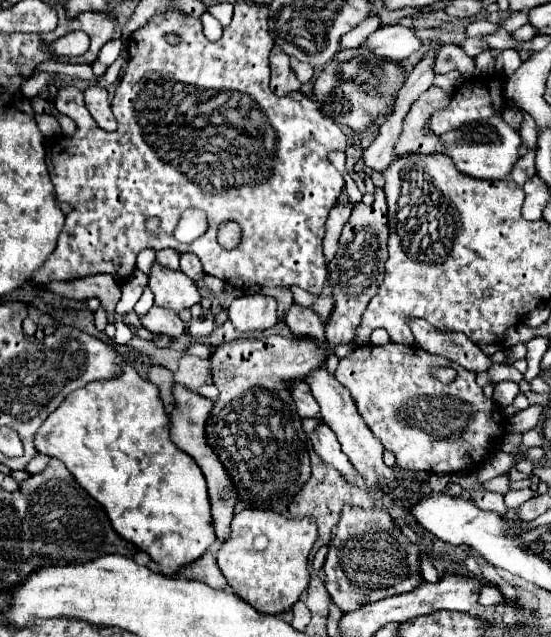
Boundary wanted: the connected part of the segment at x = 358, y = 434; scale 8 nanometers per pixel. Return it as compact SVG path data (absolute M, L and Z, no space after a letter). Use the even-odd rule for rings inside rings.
M323 366L321 370L309 374L309 376L305 378L305 382L309 384L309 388L311 388L315 400L317 400L319 406L321 406L321 418L323 418L323 422L335 432L335 436L337 436L337 440L339 440L339 444L341 444L341 450L349 456L351 464L353 464L353 466L357 468L357 472L363 476L365 486L367 486L369 490L373 490L375 494L385 492L385 490L389 488L389 484L395 480L395 474L393 474L391 468L387 468L387 466L383 464L383 446L381 446L381 442L371 434L371 430L365 426L365 422L363 422L361 414L357 412L357 406L355 406L355 402L353 402L353 398L351 398L351 394L349 394L349 390L345 390L345 388L335 380L335 376L327 374L327 372L325 372L325 366Z

